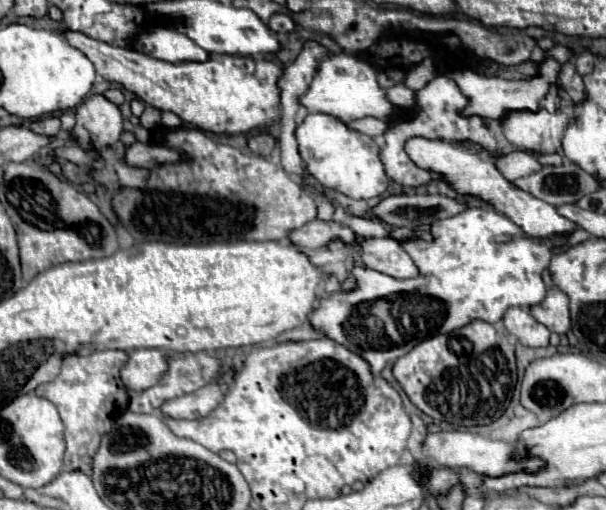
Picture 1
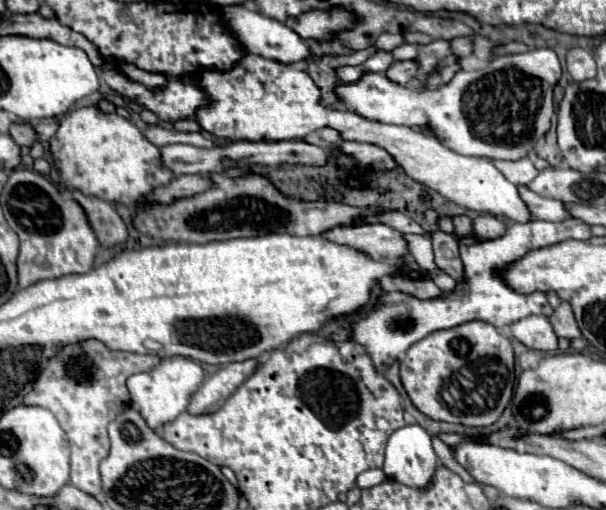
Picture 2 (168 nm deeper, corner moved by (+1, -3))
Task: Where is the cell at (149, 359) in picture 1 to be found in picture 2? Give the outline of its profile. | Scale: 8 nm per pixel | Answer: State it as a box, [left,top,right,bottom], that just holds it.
[127,356,205,430]

